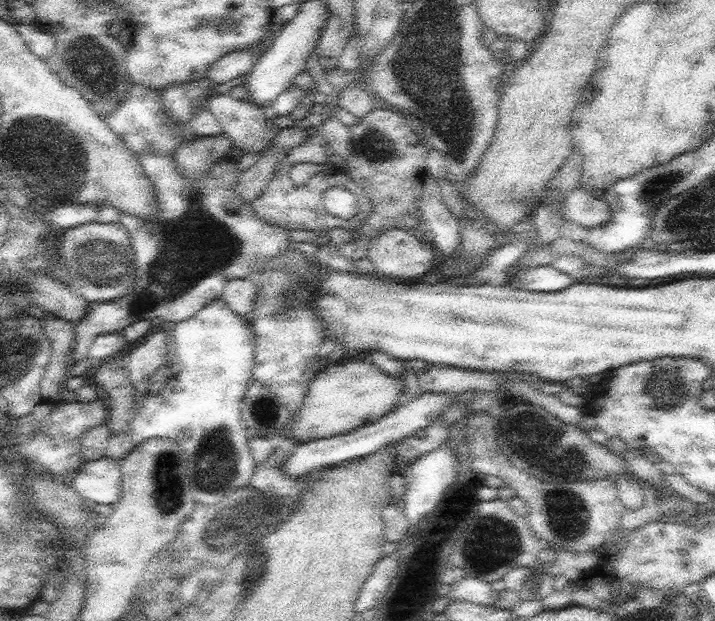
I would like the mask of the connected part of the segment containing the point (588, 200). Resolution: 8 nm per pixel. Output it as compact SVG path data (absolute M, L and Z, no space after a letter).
M580 186L566 194L560 204L565 223L584 226L589 231L612 220L612 209L608 201L595 197Z

